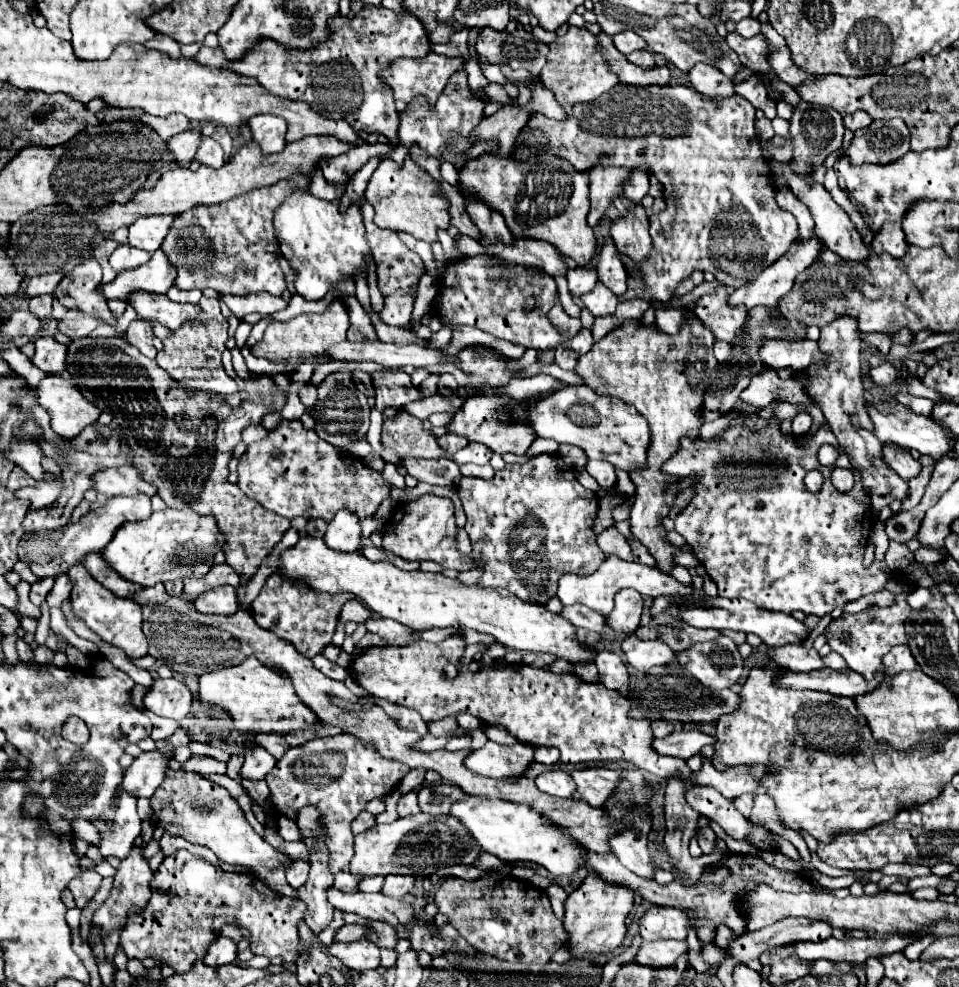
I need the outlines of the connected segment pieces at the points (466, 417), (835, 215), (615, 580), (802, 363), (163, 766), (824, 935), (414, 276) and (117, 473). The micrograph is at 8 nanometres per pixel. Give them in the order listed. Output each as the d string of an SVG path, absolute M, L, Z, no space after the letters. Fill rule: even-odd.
M471 396L465 406L455 414L455 418L447 424L447 432L449 434L457 434L467 438L469 442L479 442L485 444L493 454L519 454L523 456L527 452L527 448L531 446L531 442L535 440L533 430L529 430L529 426L505 426L501 422L497 422L497 414L493 414L493 410L497 410L497 406L513 406L513 398L509 396Z
M789 160L789 162L773 162L773 170L775 170L777 174L783 174L783 176L787 178L787 186L791 188L791 192L809 208L809 212L811 212L811 216L813 216L813 220L815 220L815 236L817 236L823 244L827 244L835 254L839 254L839 256L845 258L845 260L859 260L859 262L861 262L861 260L865 260L865 258L869 256L869 250L867 250L867 246L863 244L861 232L855 228L855 224L851 222L849 214L833 200L833 196L825 190L823 184L811 182L809 178L805 178L805 176L801 176L801 174L795 174L791 160Z
M615 554L605 556L603 564L589 576L577 576L577 574L565 574L559 580L559 588L557 588L557 596L563 602L563 606L573 606L573 604L583 604L603 616L607 616L613 610L613 596L621 590L621 588L633 588L639 594L645 596L661 596L661 594L679 594L685 598L691 598L691 586L683 586L679 584L673 576L659 572L653 566L645 566L639 562L625 562L621 558L617 558Z
M763 336L763 342L761 342L761 346L759 346L759 358L761 358L765 364L769 364L771 368L775 368L775 370L793 368L793 370L797 372L797 370L803 370L805 366L811 366L813 360L819 360L819 364L823 364L821 358L825 358L825 356L819 354L817 342L807 340L807 338L805 338L805 340L799 340L799 342L789 342L789 340L781 340L781 338L769 338L769 340L767 340L767 336Z
M169 748L143 752L141 756L137 756L135 762L127 768L119 790L129 792L135 798L141 798L143 794L153 794L153 790L157 790L157 786L165 778L169 756L171 756Z
M785 918L773 926L739 936L739 940L733 942L733 946L729 946L729 954L733 954L733 958L741 958L743 962L749 962L749 960L757 960L757 954L765 950L775 950L777 946L789 942L827 940L831 938L831 932L833 928L827 922L809 920L809 918Z
M367 202L361 204L361 214L365 218L369 246L373 250L373 258L377 258L377 284L379 284L381 294L387 296L399 288L403 288L403 290L413 288L415 290L419 278L425 274L425 266L423 266L421 258L415 252L407 250L405 244L397 238L397 234L393 230L381 230L379 226L375 226L375 222L371 220L371 210L373 210L373 206L369 206Z
M121 466L121 468L107 468L97 474L93 474L93 490L103 496L121 496L121 494L137 494L145 492L147 496L155 494L155 486L143 482L139 478L139 472L133 470L133 466Z

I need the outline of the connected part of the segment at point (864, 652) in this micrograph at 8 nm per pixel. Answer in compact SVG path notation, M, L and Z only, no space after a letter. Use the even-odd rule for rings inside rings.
M901 592L901 594L893 594L895 596L895 604L893 606L869 606L863 612L857 614L843 614L837 620L831 620L831 624L827 626L827 630L823 632L827 638L827 644L831 646L831 650L835 650L837 654L841 654L847 662L847 666L861 674L865 680L871 680L875 676L875 672L881 668L881 658L897 644L907 644L907 636L905 636L905 620L907 620L907 612L911 612L911 606L907 604L907 596L909 592Z

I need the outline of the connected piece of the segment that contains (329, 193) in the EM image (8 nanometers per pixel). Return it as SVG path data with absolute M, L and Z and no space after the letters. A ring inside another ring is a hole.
M317 168L317 170L313 172L309 192L311 192L315 198L321 198L321 200L339 200L341 194L343 194L343 188L341 188L341 186L329 186L329 182L325 180L322 171Z

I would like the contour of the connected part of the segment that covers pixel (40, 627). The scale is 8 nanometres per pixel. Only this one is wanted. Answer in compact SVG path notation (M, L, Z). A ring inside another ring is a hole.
M45 602L42 603L40 606L41 609L41 617L38 619L37 622L37 628L35 632L35 641L38 643L38 645L44 645L46 642L46 639L49 635L50 627L50 607Z

